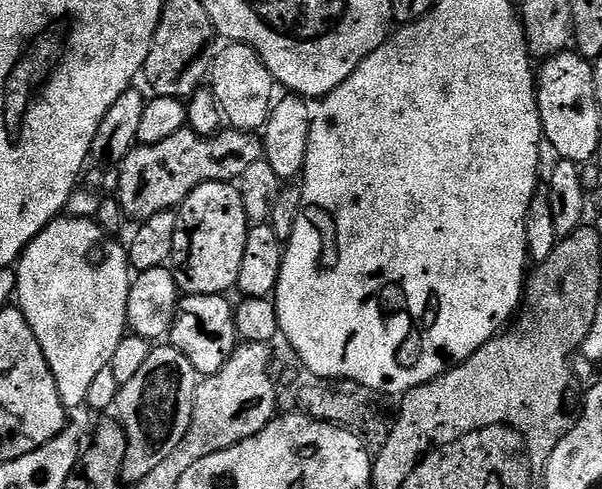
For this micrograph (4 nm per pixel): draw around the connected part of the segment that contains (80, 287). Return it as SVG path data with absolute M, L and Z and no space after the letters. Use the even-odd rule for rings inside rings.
M60 216L46 226L44 230L23 249L19 256L17 269L19 279L17 280L17 305L19 311L25 316L25 320L29 324L29 328L33 328L33 336L37 336L37 344L41 344L41 352L45 352L45 360L49 364L49 368L53 372L53 376L57 380L57 388L61 392L61 400L64 406L74 408L74 406L83 406L87 400L87 393L92 387L93 380L96 379L100 371L106 366L111 365L113 360L113 352L117 352L117 344L121 344L121 340L128 333L127 324L127 305L129 304L129 292L131 291L131 283L133 281L133 271L127 256L127 246L124 243L117 242L114 237L109 236L99 227L95 220L90 218L73 218L70 216Z

